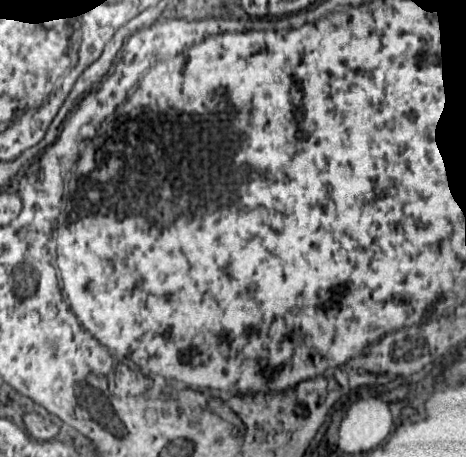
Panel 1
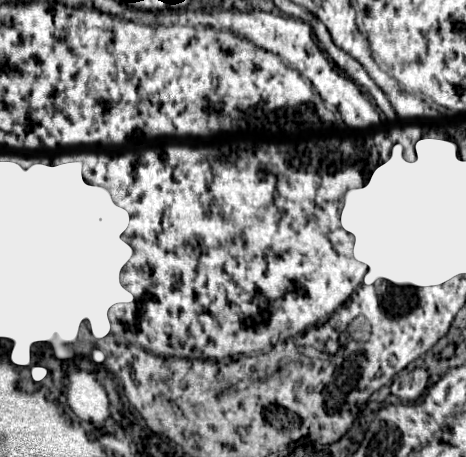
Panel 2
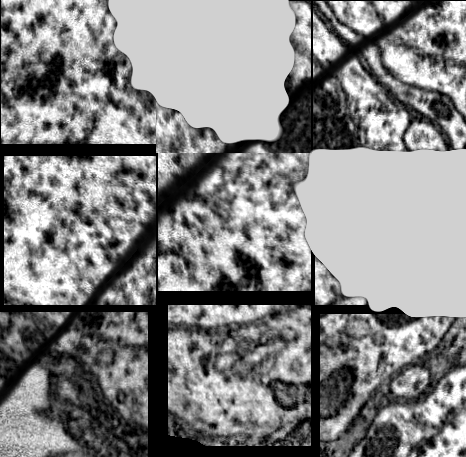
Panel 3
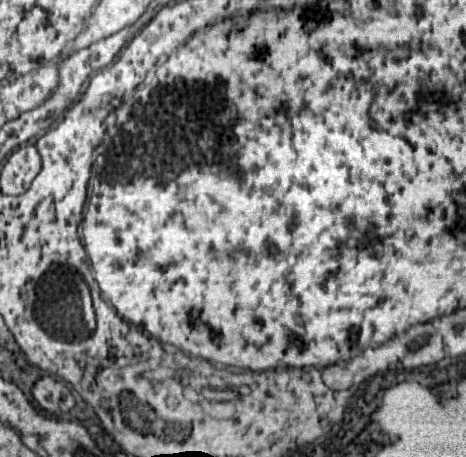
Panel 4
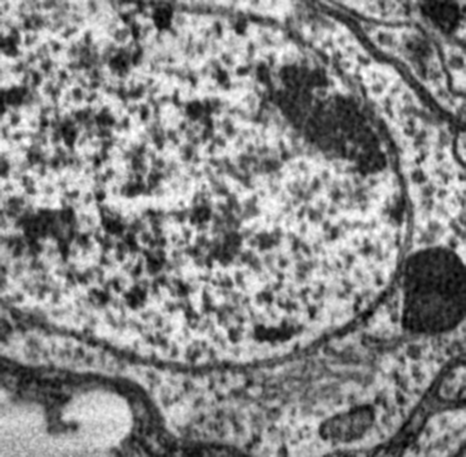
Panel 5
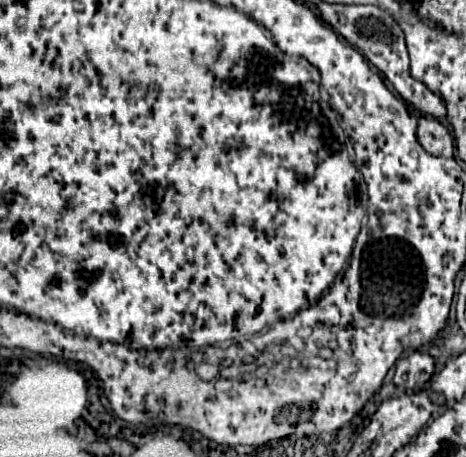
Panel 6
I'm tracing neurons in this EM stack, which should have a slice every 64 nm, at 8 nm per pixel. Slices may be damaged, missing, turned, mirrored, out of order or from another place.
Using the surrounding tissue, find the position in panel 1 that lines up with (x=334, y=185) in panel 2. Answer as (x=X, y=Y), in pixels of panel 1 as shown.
(x=107, y=231)

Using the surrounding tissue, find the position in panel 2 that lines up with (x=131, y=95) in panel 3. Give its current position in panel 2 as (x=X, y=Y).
(x=129, y=132)

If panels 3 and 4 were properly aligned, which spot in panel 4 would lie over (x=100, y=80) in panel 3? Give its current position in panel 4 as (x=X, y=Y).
(x=369, y=94)

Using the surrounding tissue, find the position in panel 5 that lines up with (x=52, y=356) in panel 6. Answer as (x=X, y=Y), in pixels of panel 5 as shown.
(x=98, y=378)

